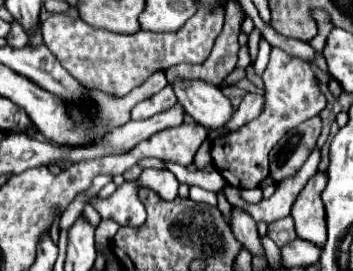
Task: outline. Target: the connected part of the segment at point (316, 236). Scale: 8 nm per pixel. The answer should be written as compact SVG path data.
M318 171L300 193L292 207L292 217L296 223L296 233L304 241L312 241L316 245L324 245L326 241L326 213L322 203L322 191L326 187L328 173Z

